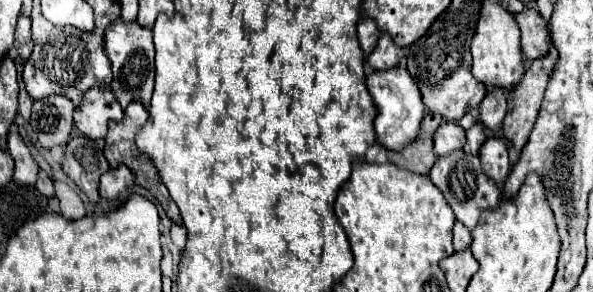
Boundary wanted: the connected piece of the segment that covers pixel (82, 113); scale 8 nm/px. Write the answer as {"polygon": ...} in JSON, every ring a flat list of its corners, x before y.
{"polygon":[[93,86,83,94,81,106,75,108,73,122,91,140,101,140,107,134,109,120,121,120,123,108,109,86]]}

